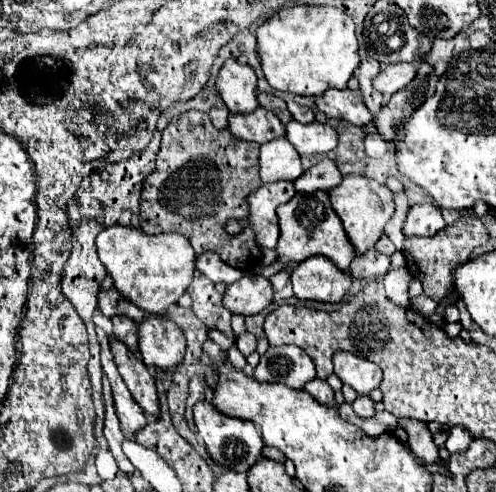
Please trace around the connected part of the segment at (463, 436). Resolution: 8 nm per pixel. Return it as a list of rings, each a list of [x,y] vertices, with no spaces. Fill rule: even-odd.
[[[451,428],[451,434],[445,442],[445,448],[453,454],[453,452],[465,452],[471,444],[473,436],[469,436],[469,432],[465,432],[465,428]]]

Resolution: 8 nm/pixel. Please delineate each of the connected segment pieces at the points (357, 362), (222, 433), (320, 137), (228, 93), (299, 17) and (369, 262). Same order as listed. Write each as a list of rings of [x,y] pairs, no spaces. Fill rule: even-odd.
[[[337,352],[337,356],[333,356],[333,364],[335,374],[343,380],[343,384],[349,384],[359,396],[367,396],[381,384],[381,368],[365,358],[353,356],[349,352]]]
[[[201,400],[195,404],[193,408],[193,414],[195,414],[195,426],[197,426],[197,432],[199,436],[203,438],[205,442],[205,448],[207,452],[211,454],[211,458],[229,468],[229,470],[237,470],[237,472],[245,472],[249,470],[259,458],[261,458],[261,448],[263,448],[263,438],[261,438],[261,432],[249,422],[249,420],[241,420],[241,418],[235,418],[235,416],[227,416],[227,414],[221,414],[217,408],[213,408],[211,402],[207,400]]]
[[[291,120],[287,124],[287,140],[295,146],[299,154],[329,152],[339,144],[337,130],[323,122],[301,124],[297,120]]]
[[[227,60],[217,76],[217,92],[231,114],[249,114],[257,108],[257,76],[249,64]]]
[[[293,6],[267,18],[257,30],[257,54],[263,74],[275,90],[299,96],[321,96],[329,88],[345,88],[359,66],[353,20],[331,6]]]
[[[369,248],[367,252],[359,254],[351,268],[349,268],[349,274],[353,278],[365,278],[365,280],[377,280],[377,278],[383,278],[385,272],[389,272],[389,264],[391,264],[391,258],[385,256],[385,254],[379,254],[375,248]]]

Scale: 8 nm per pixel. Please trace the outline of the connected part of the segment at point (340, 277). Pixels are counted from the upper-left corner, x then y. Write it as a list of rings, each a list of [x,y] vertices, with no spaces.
[[[311,256],[293,270],[291,284],[299,300],[341,302],[351,286],[351,278],[325,256]]]

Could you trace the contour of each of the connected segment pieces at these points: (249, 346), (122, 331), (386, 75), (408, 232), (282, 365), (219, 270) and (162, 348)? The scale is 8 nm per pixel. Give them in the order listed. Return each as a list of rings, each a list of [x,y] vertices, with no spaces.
[[[245,332],[243,336],[239,336],[239,338],[237,338],[237,344],[235,344],[235,346],[237,346],[237,348],[239,348],[239,352],[247,358],[251,352],[255,352],[255,344],[257,344],[255,340],[257,340],[257,336],[255,336],[255,334]]]
[[[113,316],[113,336],[121,340],[131,352],[137,352],[137,324],[127,316]]]
[[[389,64],[385,66],[373,80],[373,86],[381,94],[395,94],[397,90],[405,88],[417,74],[417,64]]]
[[[415,204],[405,220],[405,236],[435,236],[445,228],[441,210],[435,204]]]
[[[271,346],[261,356],[255,368],[255,378],[259,382],[281,382],[301,390],[305,382],[315,378],[315,364],[297,346]]]
[[[205,252],[197,256],[197,270],[201,270],[213,282],[225,282],[225,284],[231,284],[243,276],[243,272],[229,268],[229,264],[225,264],[215,252]]]
[[[147,316],[139,324],[139,352],[149,368],[169,372],[183,362],[185,336],[175,322]]]

